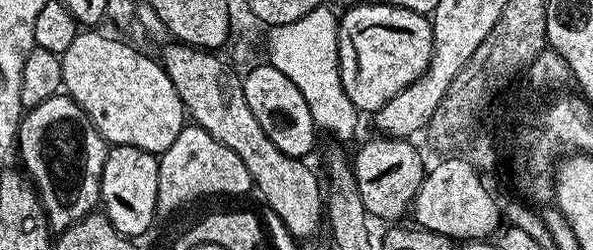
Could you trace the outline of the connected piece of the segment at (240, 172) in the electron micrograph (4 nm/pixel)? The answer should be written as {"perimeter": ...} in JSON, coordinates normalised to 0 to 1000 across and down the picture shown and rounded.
{"perimeter":[[[312,504],[268,644],[263,828],[272,852],[297,848],[336,784],[405,784],[428,752],[415,664],[408,664],[408,632],[388,584],[374,584],[347,520],[329,504]]]}

